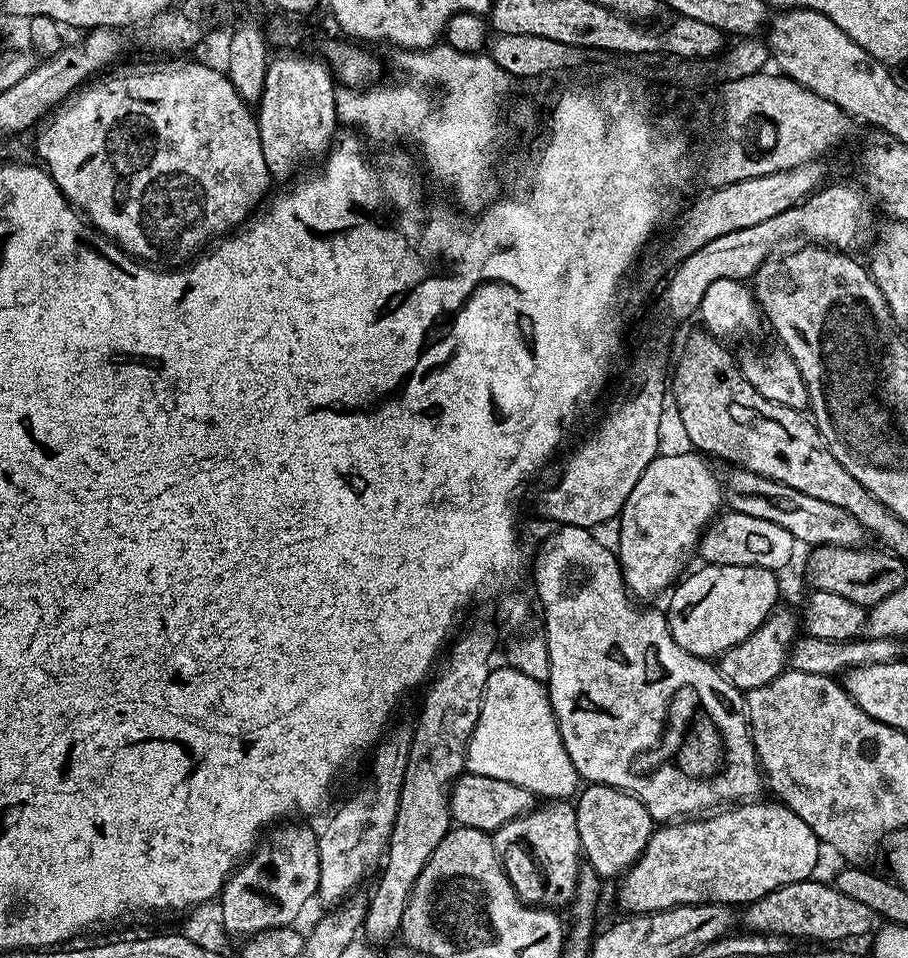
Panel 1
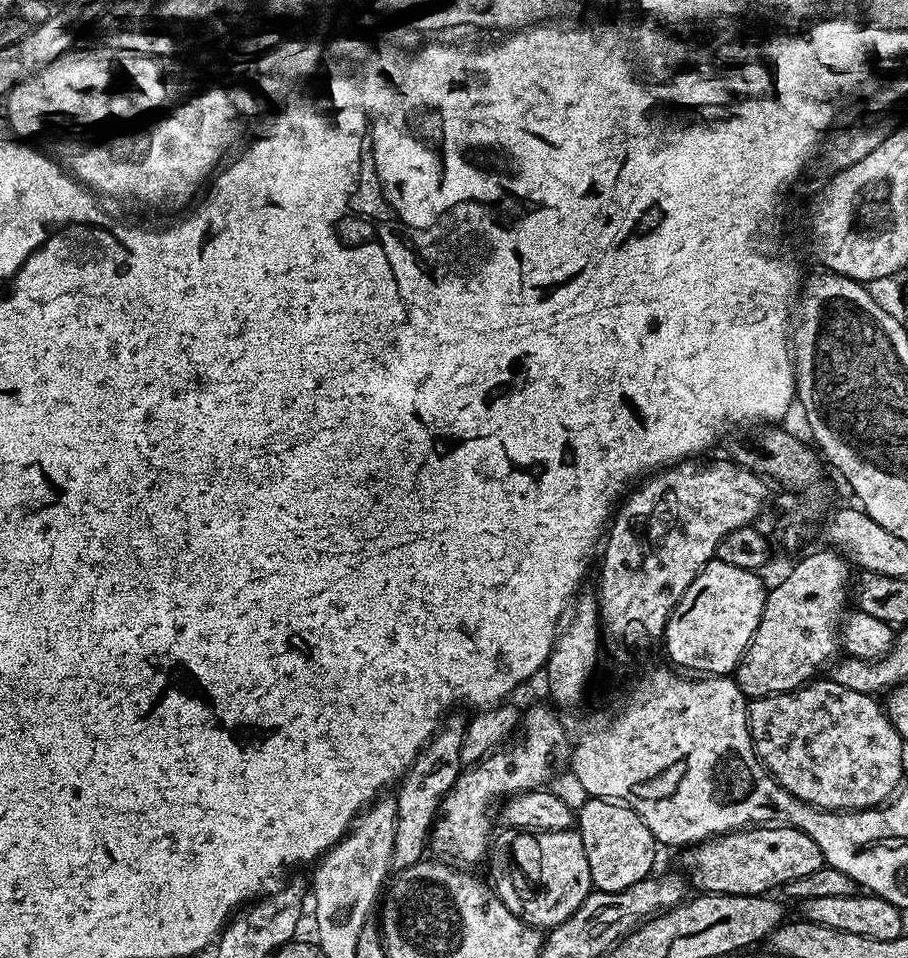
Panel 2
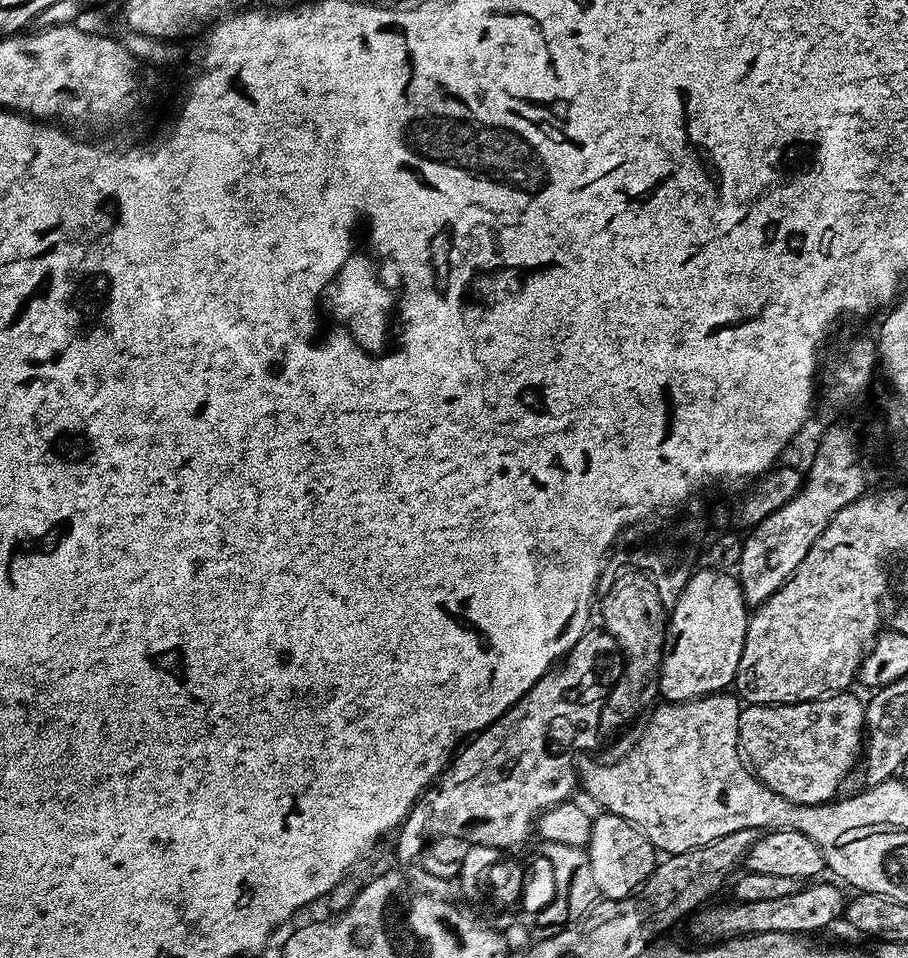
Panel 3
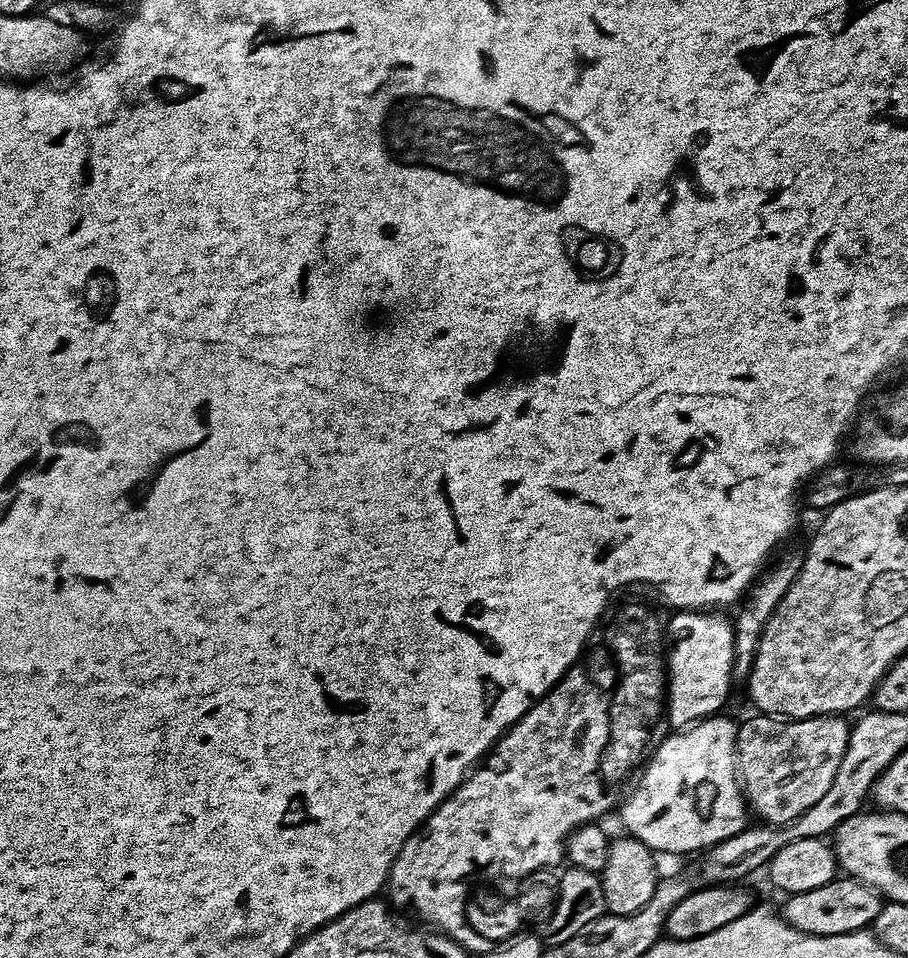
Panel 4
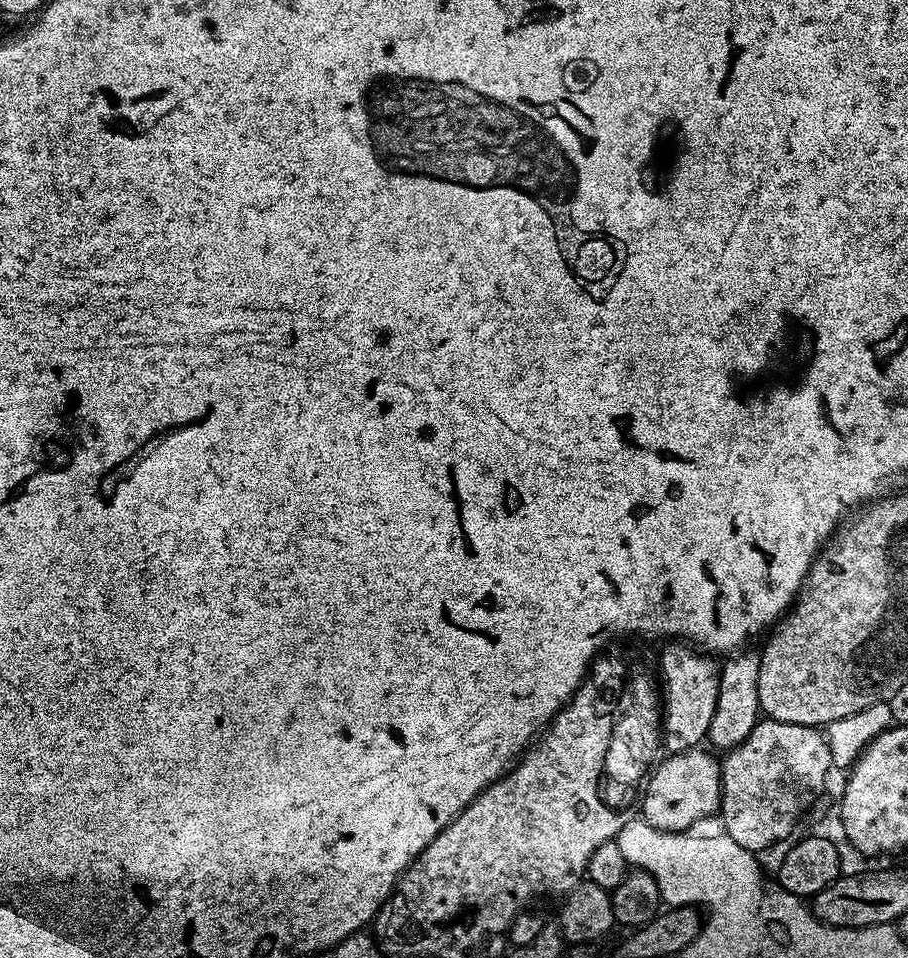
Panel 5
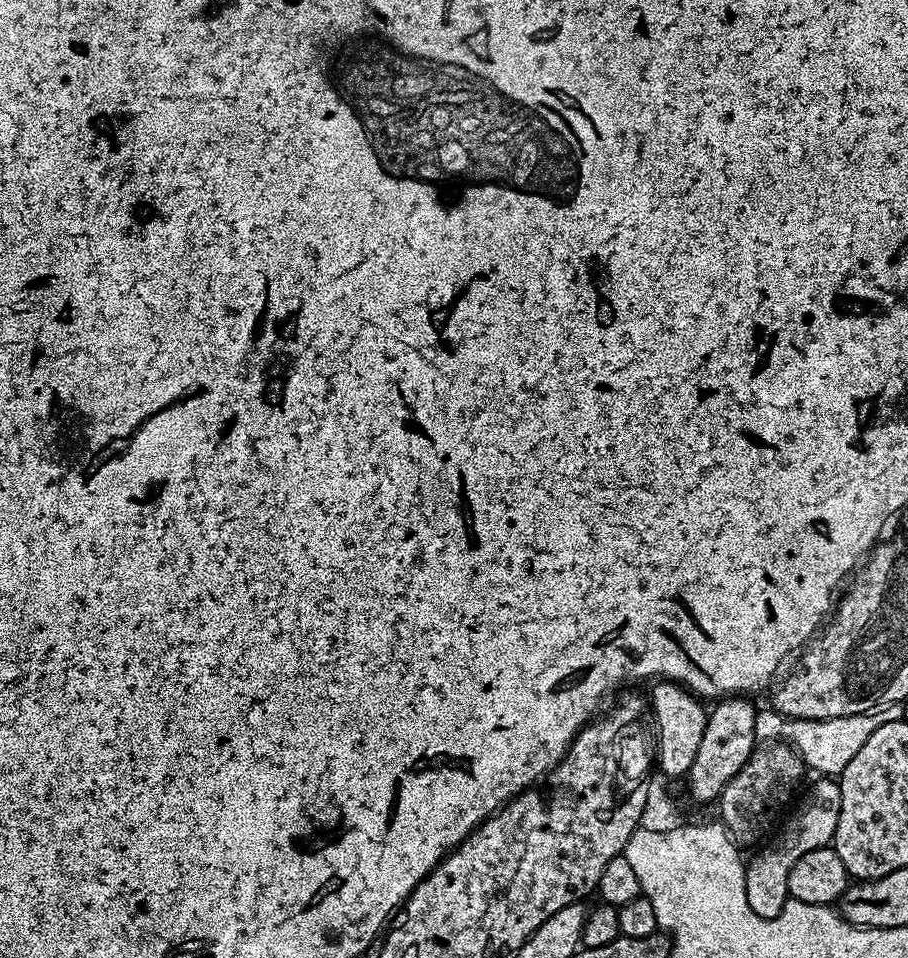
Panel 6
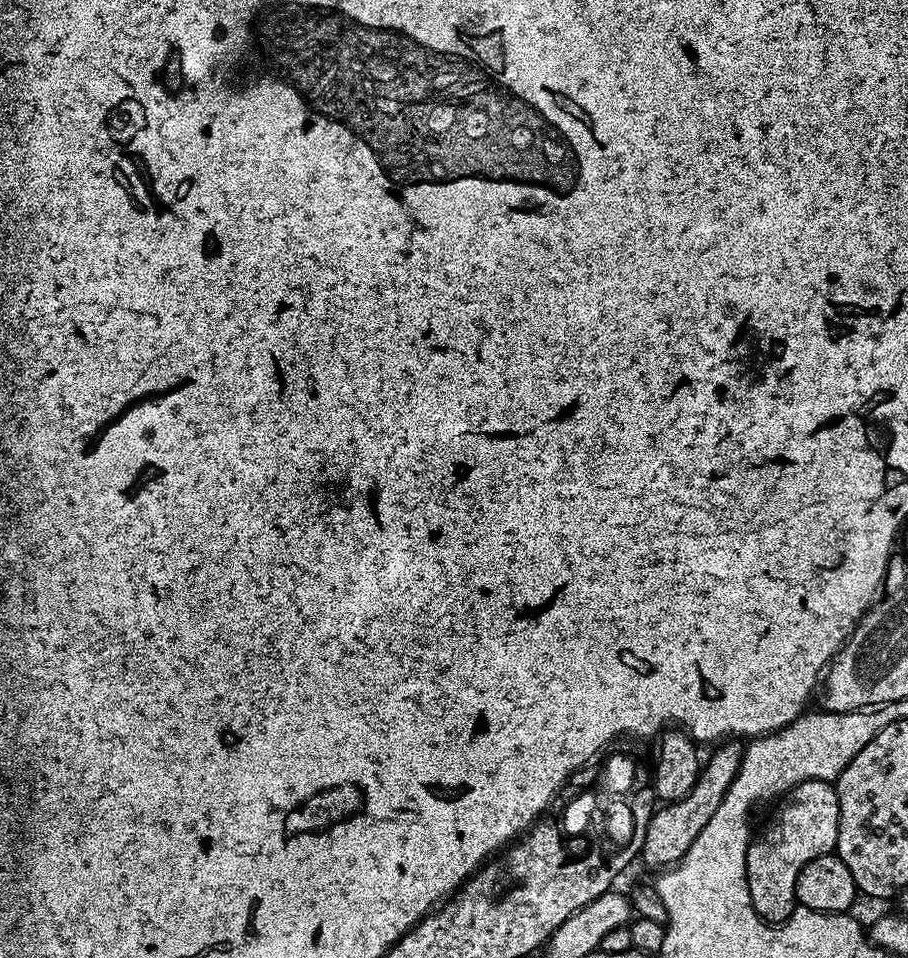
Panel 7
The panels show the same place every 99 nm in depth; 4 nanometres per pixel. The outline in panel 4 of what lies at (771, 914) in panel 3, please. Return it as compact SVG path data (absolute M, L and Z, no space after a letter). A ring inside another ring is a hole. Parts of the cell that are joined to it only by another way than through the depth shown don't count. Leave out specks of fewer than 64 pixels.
M837 878L814 890L793 892L785 900L788 901L784 908L782 907L784 921L806 934L815 936L837 936L867 929L878 916L882 903L882 897L875 888L851 878Z

